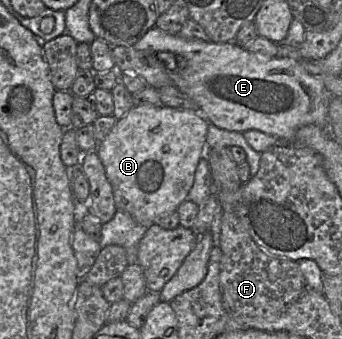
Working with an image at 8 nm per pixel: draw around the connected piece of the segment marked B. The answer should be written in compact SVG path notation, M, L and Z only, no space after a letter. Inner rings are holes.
M168 106L132 107L96 148L113 190L116 208L127 212L140 225L150 226L188 199L199 161L206 156L209 121L200 113Z

